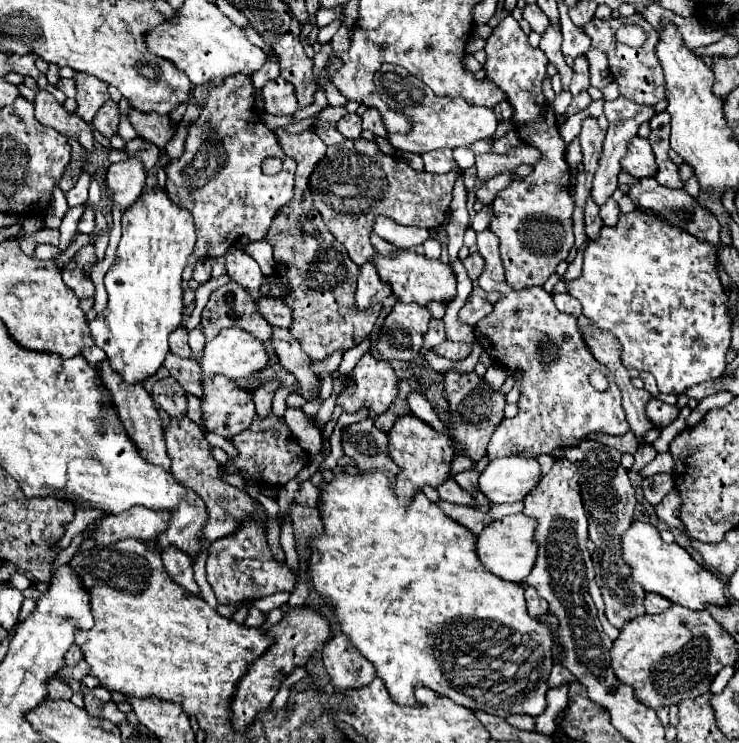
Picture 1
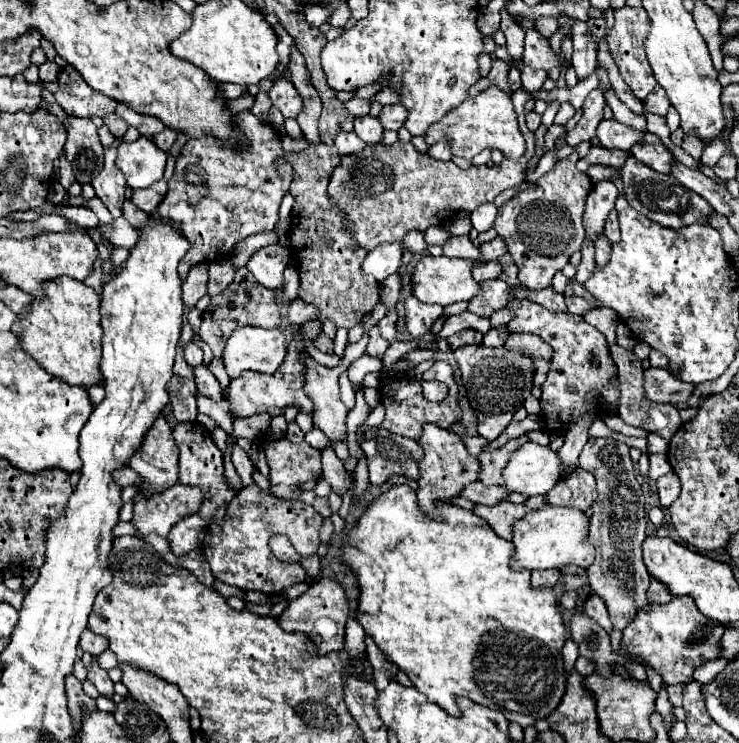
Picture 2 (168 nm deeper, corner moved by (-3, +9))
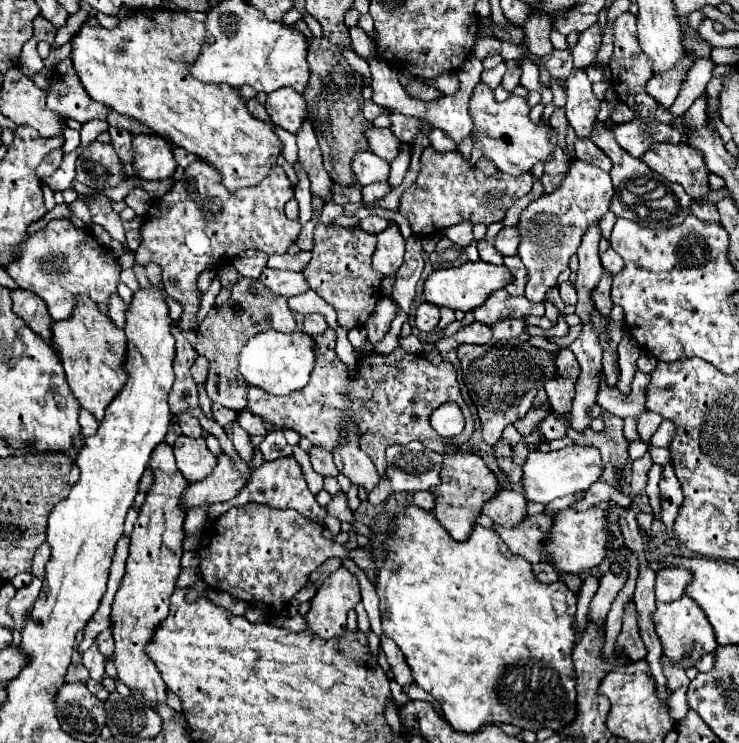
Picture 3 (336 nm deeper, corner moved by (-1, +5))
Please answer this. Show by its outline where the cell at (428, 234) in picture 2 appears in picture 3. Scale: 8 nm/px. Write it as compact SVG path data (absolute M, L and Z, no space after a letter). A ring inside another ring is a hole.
M460 222L460 224L452 226L452 228L448 228L448 230L446 230L446 236L448 236L452 242L456 242L458 246L466 248L466 246L470 246L470 244L474 242L472 228L474 228L472 222Z

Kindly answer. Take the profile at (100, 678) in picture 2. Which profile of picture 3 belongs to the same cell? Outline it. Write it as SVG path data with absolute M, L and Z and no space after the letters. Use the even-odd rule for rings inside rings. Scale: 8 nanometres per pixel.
M92 644L90 650L82 654L82 664L90 670L90 678L96 682L100 682L104 676L104 662L106 662L106 658L100 654L96 644Z

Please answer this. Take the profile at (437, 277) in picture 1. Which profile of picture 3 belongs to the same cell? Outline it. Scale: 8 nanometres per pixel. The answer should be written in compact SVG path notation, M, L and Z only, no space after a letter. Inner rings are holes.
M478 260L478 262L466 262L460 268L448 268L448 270L432 272L430 278L424 282L424 296L430 304L470 312L470 310L482 306L492 292L502 290L510 282L512 282L512 274L504 264L494 266L494 264Z

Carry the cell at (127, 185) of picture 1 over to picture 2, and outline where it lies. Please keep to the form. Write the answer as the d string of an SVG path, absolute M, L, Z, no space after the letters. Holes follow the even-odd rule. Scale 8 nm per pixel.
M140 136L136 142L120 142L116 168L126 176L130 188L148 188L162 178L166 152L156 148L152 138Z

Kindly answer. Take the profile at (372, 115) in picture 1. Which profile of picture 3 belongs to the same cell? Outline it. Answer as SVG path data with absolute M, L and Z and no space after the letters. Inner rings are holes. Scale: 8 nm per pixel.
M392 114L390 120L392 120L392 130L394 130L394 134L396 134L404 144L408 144L410 150L412 150L414 138L418 136L418 130L420 130L418 118L402 116L402 114Z

